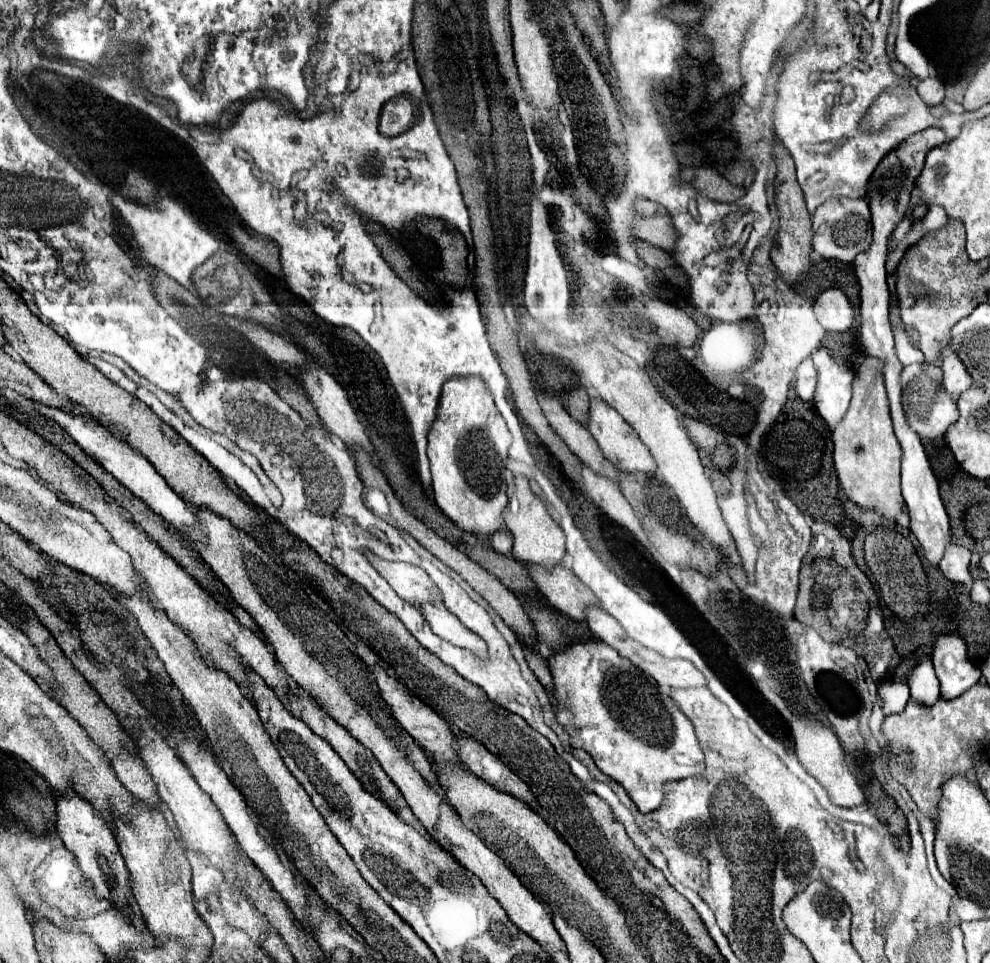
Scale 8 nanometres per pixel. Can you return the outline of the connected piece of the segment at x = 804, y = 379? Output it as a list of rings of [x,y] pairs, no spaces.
[[[806,359],[796,371],[796,393],[800,395],[802,401],[810,403],[814,399],[816,383],[818,383],[818,371],[816,371],[812,359]]]

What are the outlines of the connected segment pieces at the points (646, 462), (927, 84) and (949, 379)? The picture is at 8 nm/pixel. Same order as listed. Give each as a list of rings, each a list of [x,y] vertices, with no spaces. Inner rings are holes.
[[[592,401],[590,403],[588,431],[596,439],[600,451],[604,453],[604,457],[612,465],[616,465],[618,471],[622,471],[622,473],[654,473],[656,471],[656,461],[650,455],[648,447],[640,441],[638,433],[626,423],[626,419],[616,409],[612,409],[610,405],[606,405],[604,401]]]
[[[928,77],[928,79],[922,79],[918,83],[918,95],[922,97],[922,101],[928,105],[928,107],[936,107],[944,101],[944,85],[940,79],[936,77]]]
[[[952,351],[944,353],[942,371],[944,371],[944,387],[954,399],[964,389],[968,389],[972,385],[972,377],[968,377],[968,371],[964,369],[964,363],[960,363],[960,357],[956,357],[956,353],[952,353]]]

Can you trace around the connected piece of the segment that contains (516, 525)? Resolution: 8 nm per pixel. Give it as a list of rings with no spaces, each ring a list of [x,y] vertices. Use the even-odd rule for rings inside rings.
[[[514,477],[514,481],[508,487],[508,505],[504,509],[504,523],[514,539],[512,555],[516,561],[524,565],[538,565],[544,569],[554,569],[556,565],[562,565],[562,559],[566,555],[564,547],[566,537],[548,515],[544,503],[530,491],[526,477]]]

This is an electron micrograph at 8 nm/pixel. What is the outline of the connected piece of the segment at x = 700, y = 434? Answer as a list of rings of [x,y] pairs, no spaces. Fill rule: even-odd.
[[[684,417],[684,427],[686,427],[690,439],[694,441],[694,445],[696,445],[696,447],[702,445],[702,447],[698,447],[702,457],[710,457],[710,455],[714,453],[716,445],[722,441],[722,435],[718,435],[712,427],[708,427],[708,425],[704,425],[704,423],[698,423],[698,421],[694,421],[694,419]]]

